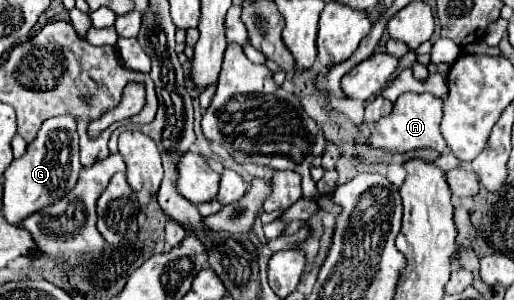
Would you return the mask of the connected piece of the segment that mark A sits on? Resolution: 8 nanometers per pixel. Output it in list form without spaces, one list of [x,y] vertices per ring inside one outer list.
[[[405,92],[395,100],[391,114],[381,118],[379,122],[375,122],[373,132],[367,138],[367,146],[379,148],[385,152],[393,152],[393,154],[411,152],[417,148],[433,148],[441,154],[443,150],[447,150],[447,144],[439,132],[441,114],[443,114],[443,100],[441,98],[437,98],[429,92],[423,92],[423,94]]]

